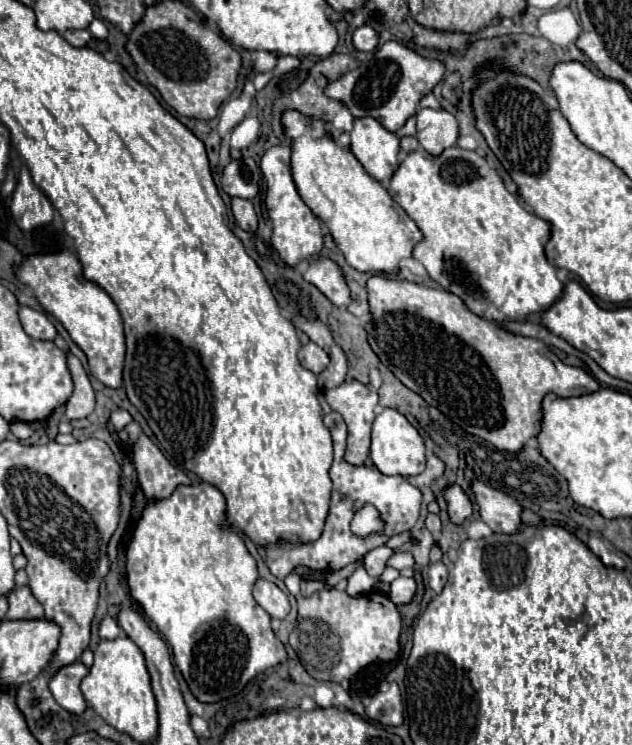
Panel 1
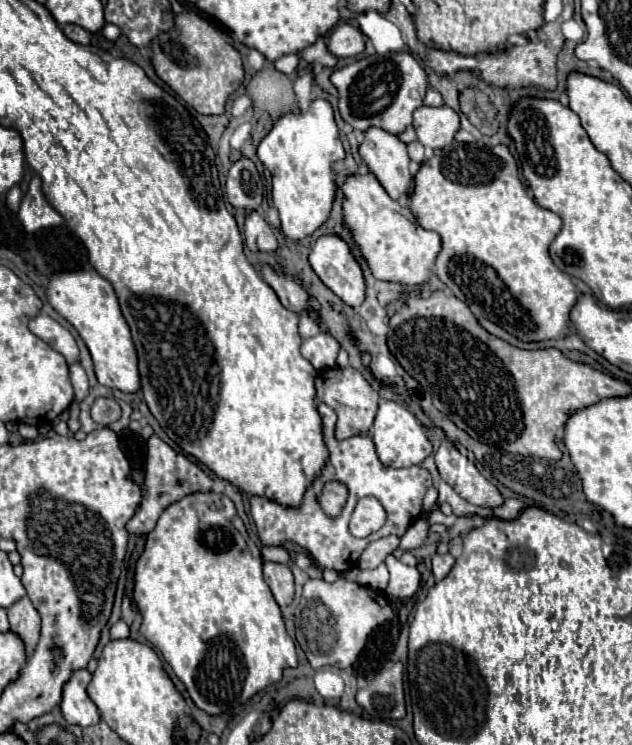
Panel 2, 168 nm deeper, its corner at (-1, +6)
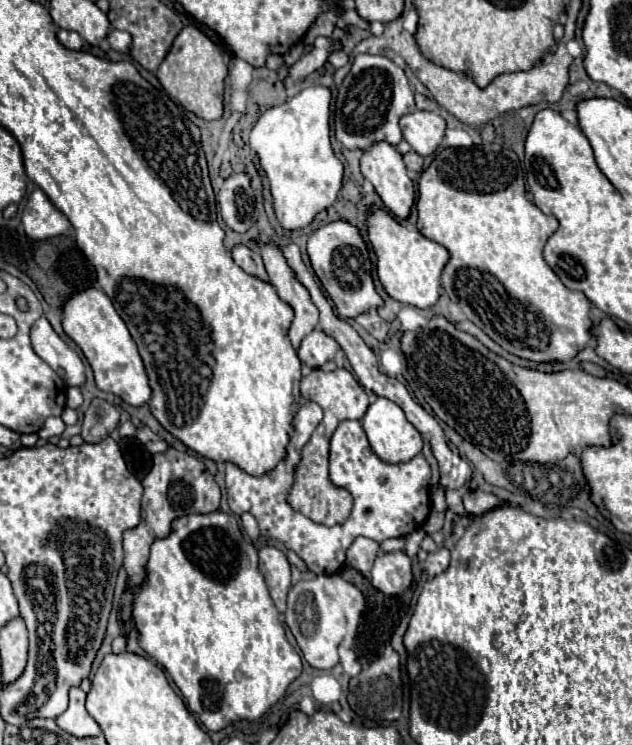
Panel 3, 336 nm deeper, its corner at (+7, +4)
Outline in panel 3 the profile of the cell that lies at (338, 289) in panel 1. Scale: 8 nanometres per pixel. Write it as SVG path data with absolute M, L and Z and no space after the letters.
M330 222L322 228L318 228L308 238L308 256L310 264L322 282L324 290L330 294L338 316L342 318L356 318L358 314L382 306L382 298L376 294L372 276L370 276L370 260L368 260L368 248L360 236L360 232L348 224L348 222Z

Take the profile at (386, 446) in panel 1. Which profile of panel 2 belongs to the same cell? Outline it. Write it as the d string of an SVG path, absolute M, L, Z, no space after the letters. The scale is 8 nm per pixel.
M394 400L380 402L380 408L378 408L378 414L372 424L370 434L376 444L378 458L382 460L382 464L392 466L392 468L406 468L406 466L420 464L426 456L432 454L432 444L426 438L422 424L416 420L416 416L406 406L394 402Z

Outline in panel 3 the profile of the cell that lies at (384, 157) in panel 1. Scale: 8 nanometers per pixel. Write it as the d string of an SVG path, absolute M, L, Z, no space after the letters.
M376 142L364 150L360 170L394 216L406 218L410 214L410 206L414 204L414 182L408 178L402 154L398 154L394 146Z

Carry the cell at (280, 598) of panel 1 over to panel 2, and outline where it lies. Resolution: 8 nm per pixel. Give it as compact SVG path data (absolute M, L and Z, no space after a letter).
M264 562L264 580L270 586L280 608L286 608L294 600L294 576L292 562Z

